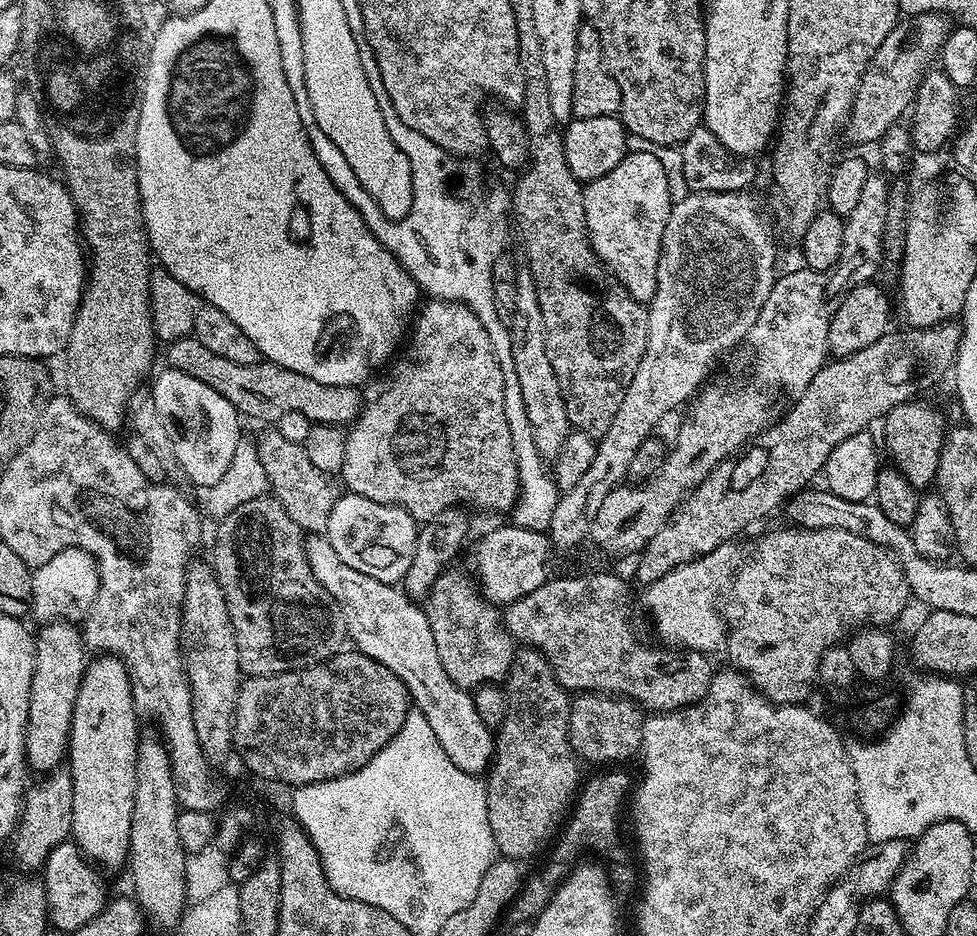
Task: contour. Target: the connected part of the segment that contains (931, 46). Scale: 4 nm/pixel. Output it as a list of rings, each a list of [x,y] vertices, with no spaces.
[[[923,12],[917,16],[905,15],[897,19],[894,30],[886,34],[882,46],[870,58],[866,70],[860,79],[860,85],[852,99],[852,108],[846,117],[846,132],[852,144],[875,145],[890,130],[890,126],[901,119],[900,116],[912,107],[912,99],[916,97],[917,83],[929,71],[928,64],[940,55],[944,38],[950,31],[947,16],[938,12]]]

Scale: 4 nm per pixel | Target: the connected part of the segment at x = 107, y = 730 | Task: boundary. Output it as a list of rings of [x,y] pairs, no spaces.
[[[100,654],[97,660],[89,659],[80,680],[76,705],[72,711],[72,731],[68,737],[67,763],[74,786],[74,814],[71,839],[91,861],[102,864],[123,865],[128,858],[130,822],[134,814],[136,789],[136,747],[142,732],[136,729],[138,709],[132,697],[132,687],[126,666],[118,656]]]

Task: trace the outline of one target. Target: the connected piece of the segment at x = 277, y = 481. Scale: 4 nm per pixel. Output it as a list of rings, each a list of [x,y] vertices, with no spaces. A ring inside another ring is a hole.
[[[269,430],[261,434],[260,440],[255,441],[255,446],[266,472],[271,495],[284,507],[286,514],[290,514],[290,518],[298,522],[300,531],[305,534],[327,533],[330,510],[334,506],[337,493],[332,492],[333,481],[330,477],[310,463],[310,458],[306,458],[303,444],[286,442],[280,432]]]

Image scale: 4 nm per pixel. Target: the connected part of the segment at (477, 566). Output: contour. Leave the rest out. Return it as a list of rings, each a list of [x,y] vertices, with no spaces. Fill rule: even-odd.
[[[507,527],[486,533],[472,548],[471,575],[484,599],[493,606],[513,604],[518,598],[538,590],[538,586],[542,586],[550,576],[550,541],[547,535],[535,528]]]

